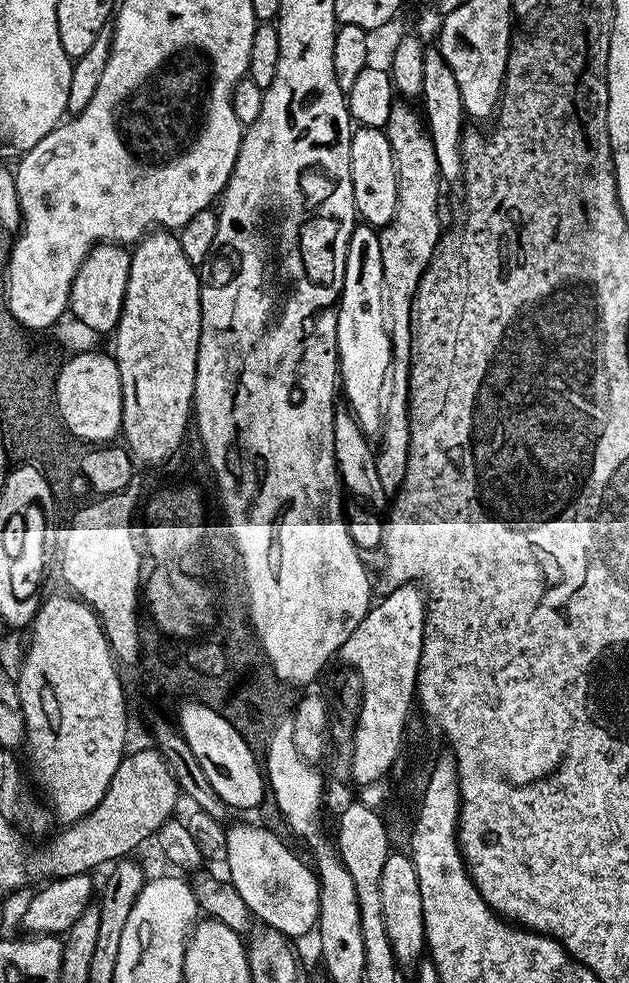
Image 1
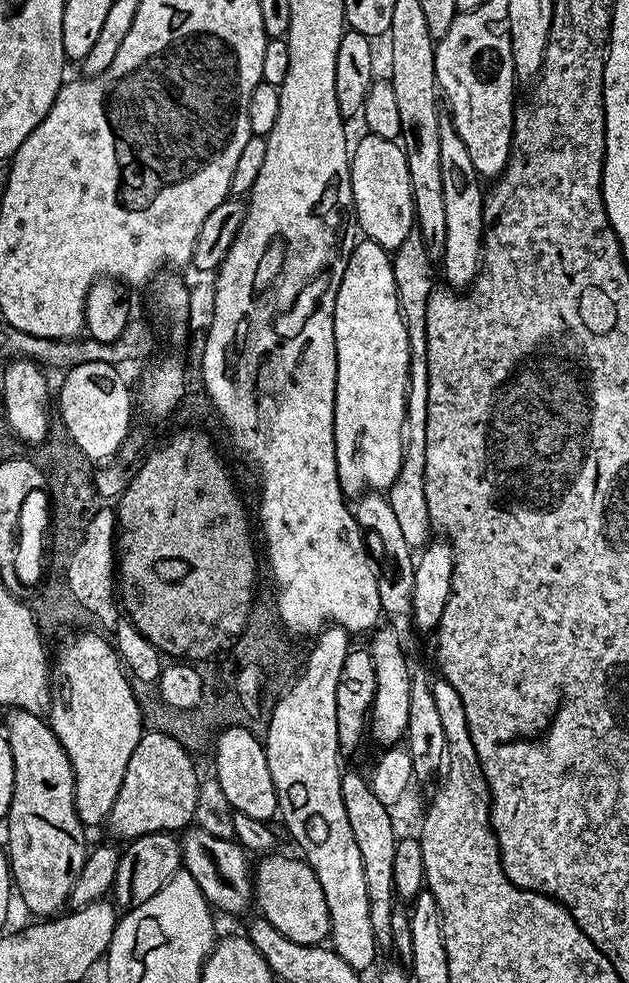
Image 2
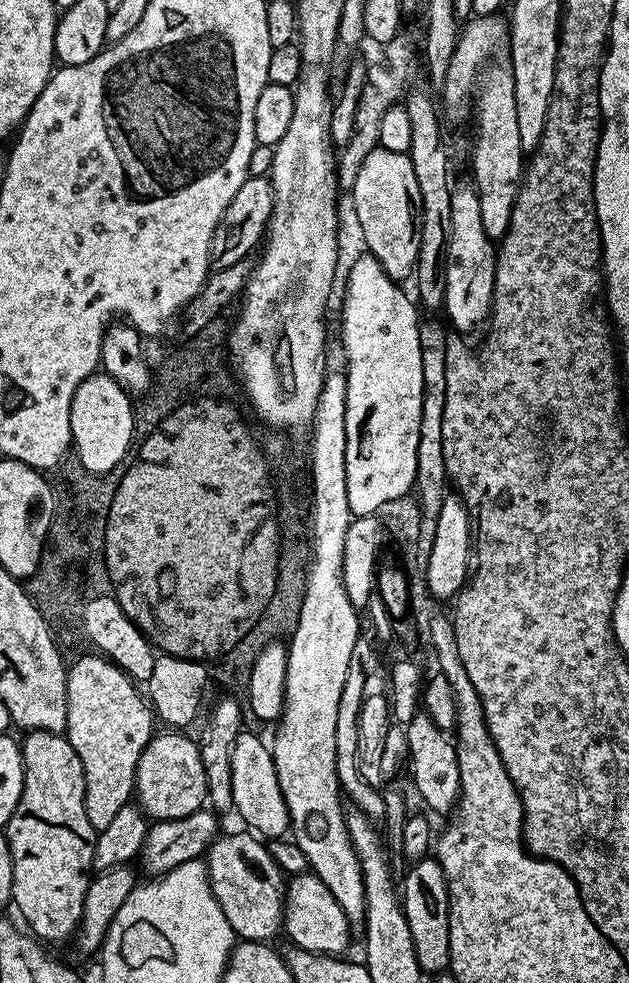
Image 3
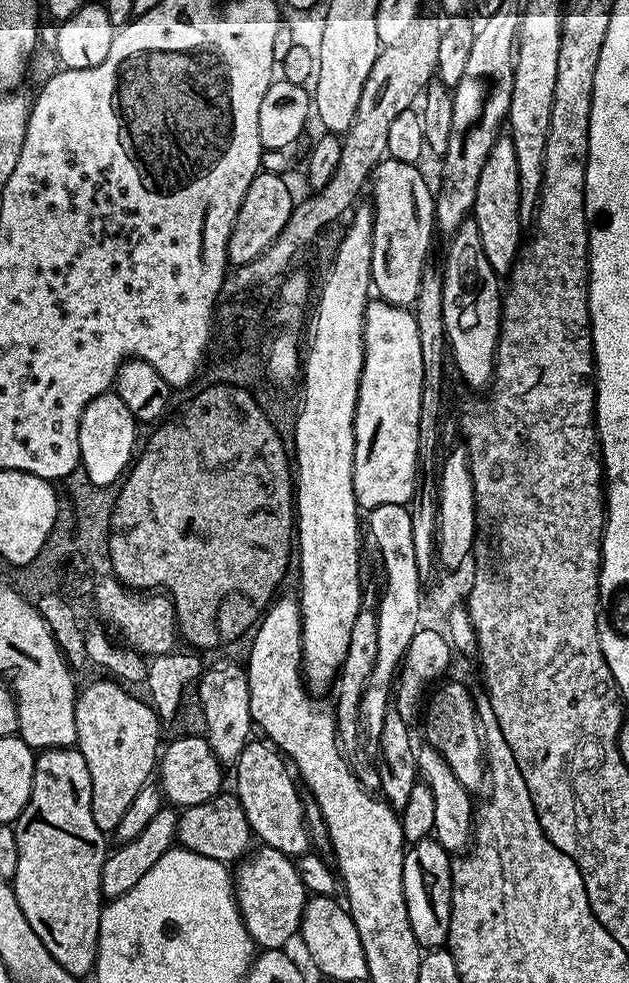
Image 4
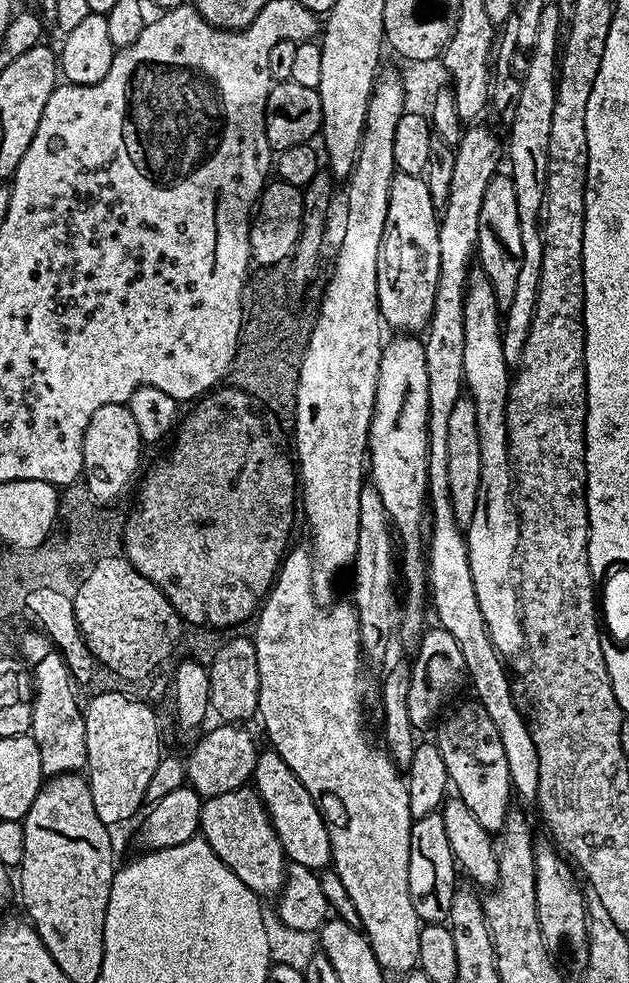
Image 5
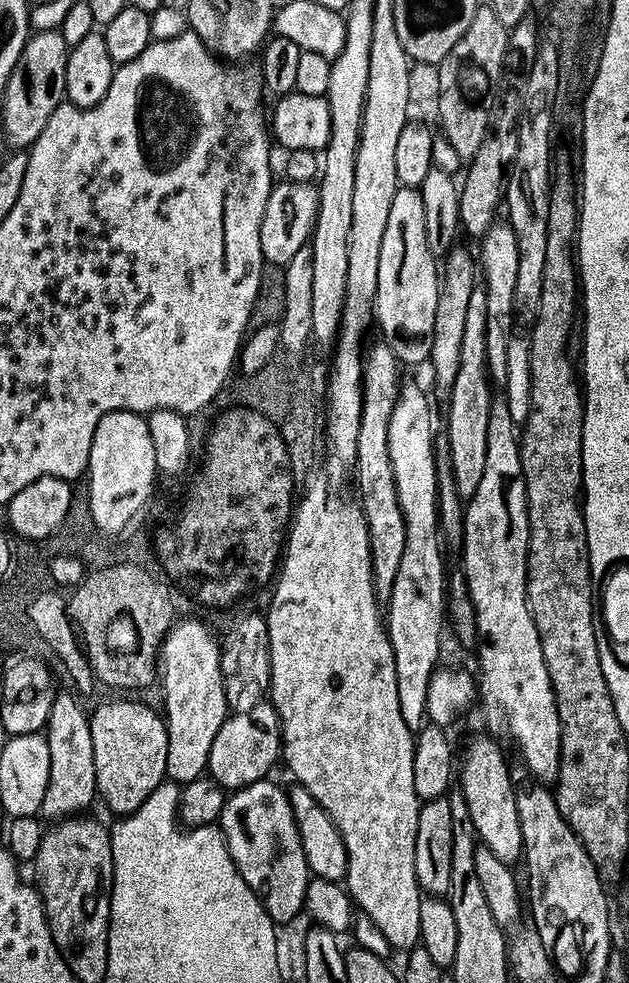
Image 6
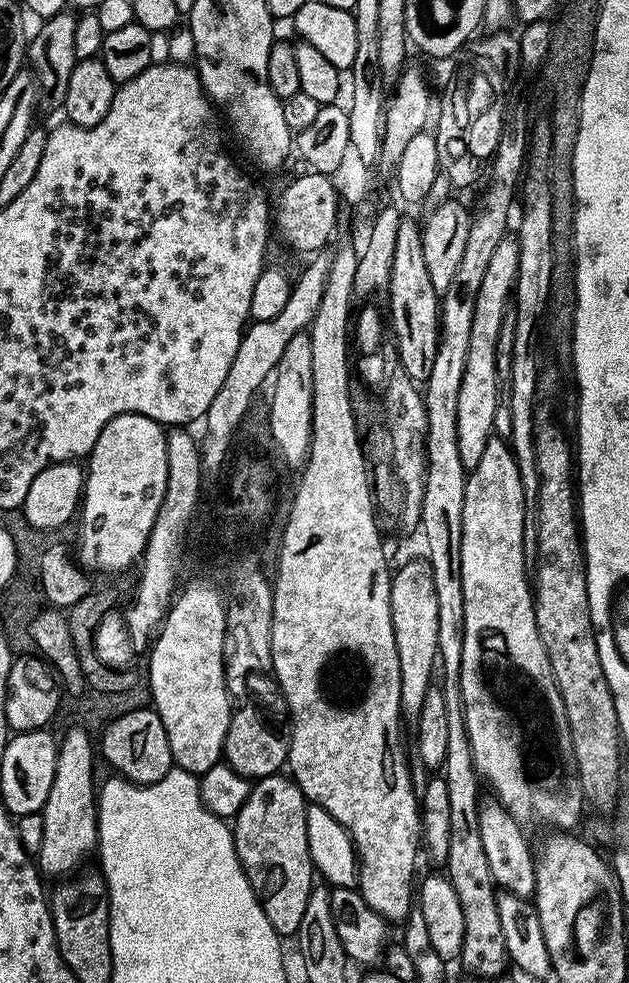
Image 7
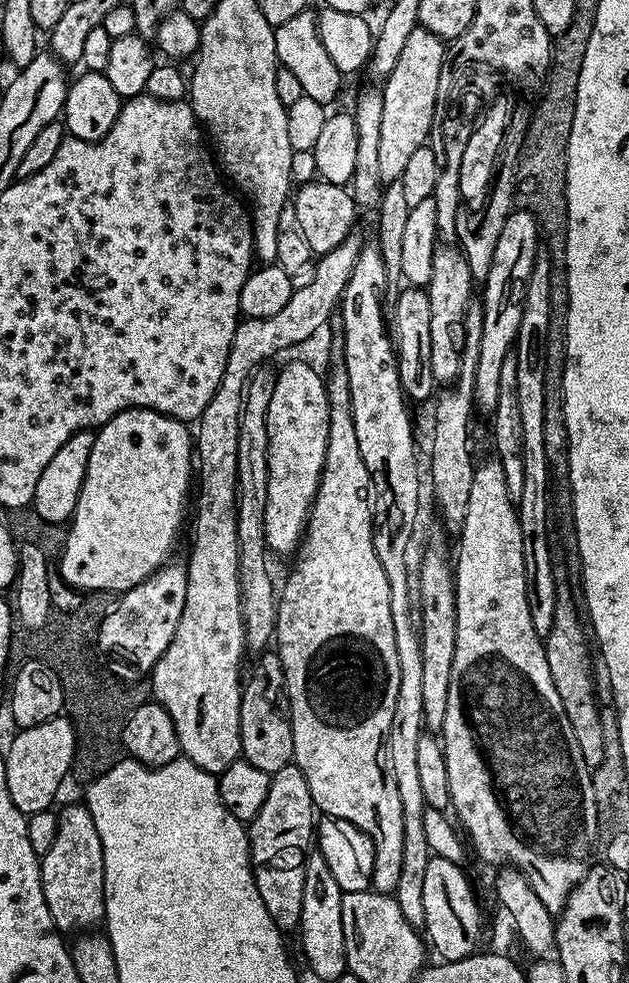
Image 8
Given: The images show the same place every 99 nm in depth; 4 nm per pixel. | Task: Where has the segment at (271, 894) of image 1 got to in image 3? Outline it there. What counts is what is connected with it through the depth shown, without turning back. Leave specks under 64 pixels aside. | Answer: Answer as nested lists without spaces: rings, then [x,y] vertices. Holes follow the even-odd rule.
[[[311,871],[293,875],[287,881],[284,890],[284,923],[283,931],[293,945],[304,951],[319,952],[322,955],[339,957],[348,948],[348,931],[350,925],[342,906],[334,894],[330,894],[330,886],[322,882]]]

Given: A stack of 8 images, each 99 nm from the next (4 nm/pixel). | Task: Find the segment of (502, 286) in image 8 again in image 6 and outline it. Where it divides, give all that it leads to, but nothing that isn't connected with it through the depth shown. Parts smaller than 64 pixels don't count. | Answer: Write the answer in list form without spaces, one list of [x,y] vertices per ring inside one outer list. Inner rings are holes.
[[[474,290],[470,306],[466,306],[466,326],[462,329],[462,355],[458,358],[458,374],[454,386],[446,394],[448,400],[448,463],[452,465],[452,478],[461,501],[471,500],[482,474],[486,470],[486,426],[490,423],[490,406],[494,399],[494,384],[488,372],[486,356],[486,294]]]

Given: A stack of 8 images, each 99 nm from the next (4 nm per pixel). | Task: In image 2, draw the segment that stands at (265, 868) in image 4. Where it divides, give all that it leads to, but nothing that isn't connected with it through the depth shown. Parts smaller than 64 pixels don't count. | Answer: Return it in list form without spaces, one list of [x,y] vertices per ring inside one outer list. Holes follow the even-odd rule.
[[[195,826],[183,829],[180,841],[180,859],[183,871],[191,874],[213,909],[224,912],[244,912],[254,904],[254,872],[248,868],[249,853],[235,839],[214,838],[206,830]]]

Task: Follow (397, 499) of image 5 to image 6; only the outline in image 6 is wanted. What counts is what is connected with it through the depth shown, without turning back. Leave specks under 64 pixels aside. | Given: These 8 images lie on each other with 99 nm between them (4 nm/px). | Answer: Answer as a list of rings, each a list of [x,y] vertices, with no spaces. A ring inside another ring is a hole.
[[[401,387],[400,397],[390,416],[388,431],[390,462],[394,470],[394,482],[398,490],[398,504],[402,506],[402,518],[406,522],[406,550],[402,550],[402,562],[398,566],[398,578],[394,578],[394,590],[386,602],[386,627],[388,641],[394,650],[394,674],[398,682],[400,713],[406,726],[413,730],[425,723],[427,688],[432,673],[438,667],[440,635],[446,632],[446,576],[444,560],[440,557],[442,533],[438,527],[436,506],[436,457],[432,452],[432,408],[428,396],[416,388]]]

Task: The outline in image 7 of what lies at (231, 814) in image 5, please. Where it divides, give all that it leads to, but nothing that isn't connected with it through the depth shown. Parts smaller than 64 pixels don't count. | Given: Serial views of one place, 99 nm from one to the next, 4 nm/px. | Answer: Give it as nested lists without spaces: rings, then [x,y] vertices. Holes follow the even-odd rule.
[[[284,774],[263,776],[249,787],[246,802],[231,825],[240,865],[264,906],[266,918],[270,918],[270,926],[274,926],[281,938],[295,937],[299,933],[302,914],[306,914],[306,898],[310,898],[314,887],[306,834],[308,805],[295,780]]]

